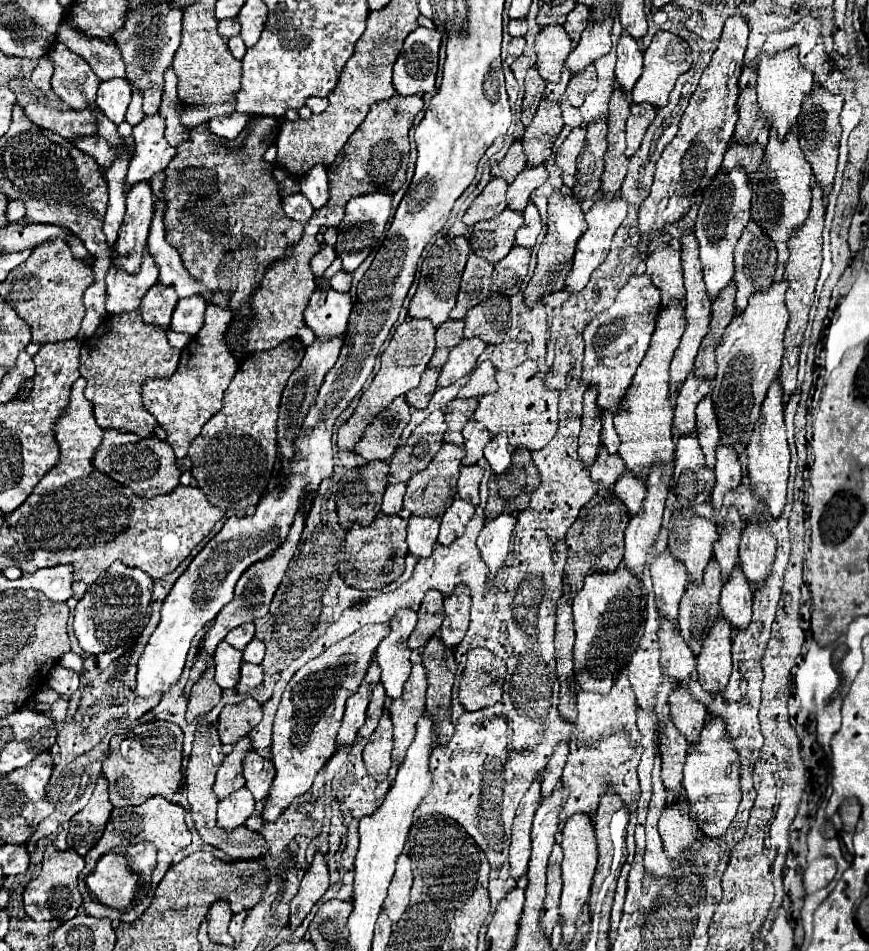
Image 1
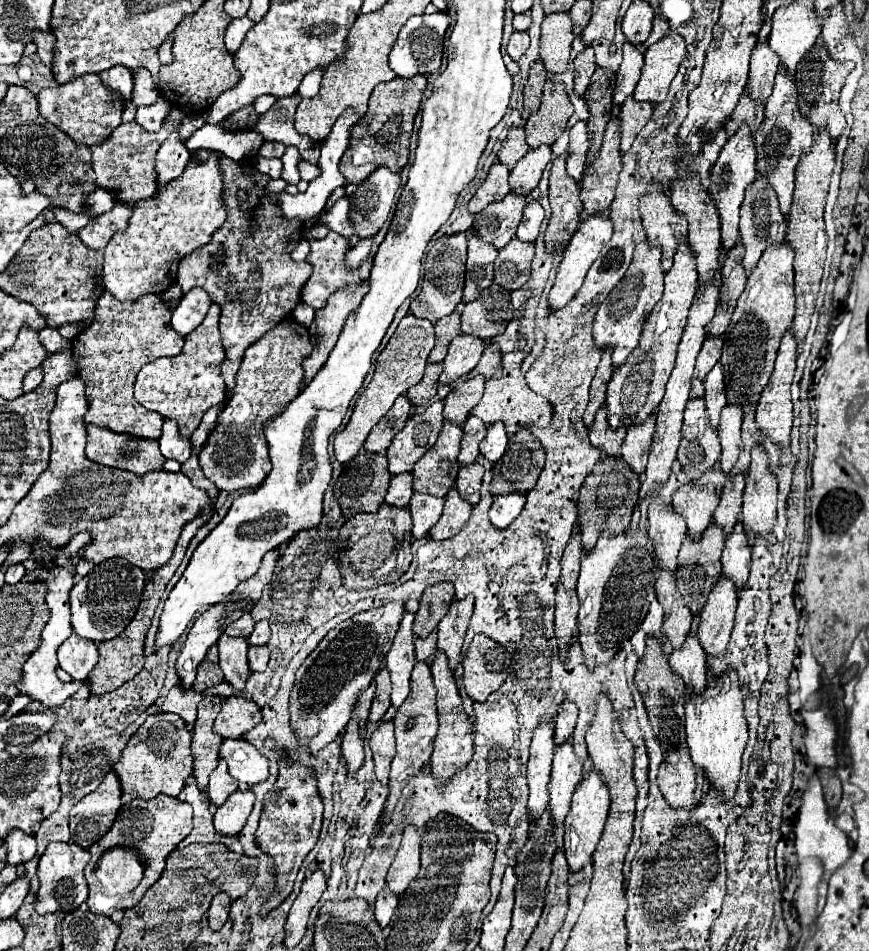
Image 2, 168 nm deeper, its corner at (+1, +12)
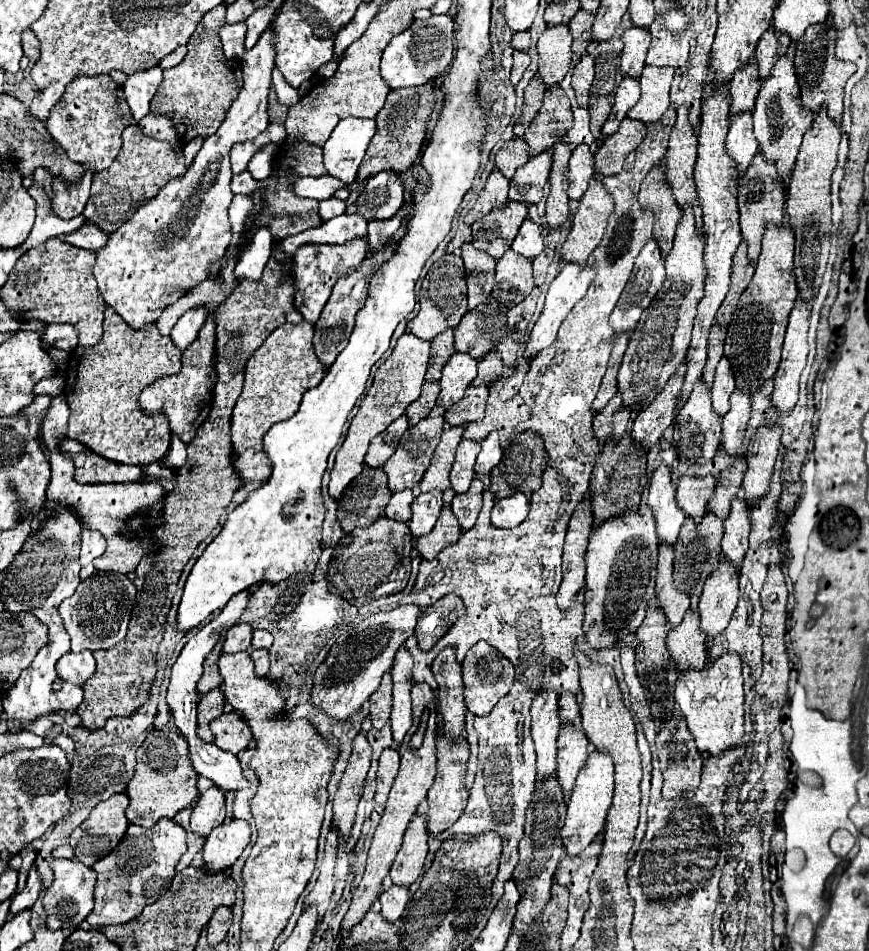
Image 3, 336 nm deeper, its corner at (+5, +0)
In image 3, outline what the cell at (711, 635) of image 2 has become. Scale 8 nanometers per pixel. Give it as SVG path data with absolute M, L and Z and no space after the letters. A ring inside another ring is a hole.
M723 561L719 569L711 573L711 577L705 581L699 599L699 629L707 639L715 639L717 635L721 635L731 621L739 599L737 571L739 569L735 569L735 565L727 565L727 561Z

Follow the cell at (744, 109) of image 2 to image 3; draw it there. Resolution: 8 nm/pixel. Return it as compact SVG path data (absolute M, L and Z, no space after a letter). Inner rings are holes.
M751 61L751 65L743 69L743 73L735 73L729 85L729 93L731 93L729 117L753 111L755 99L759 93L759 73L757 73L755 61Z

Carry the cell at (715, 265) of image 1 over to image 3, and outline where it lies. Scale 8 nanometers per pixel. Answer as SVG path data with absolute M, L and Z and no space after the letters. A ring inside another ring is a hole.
M743 113L743 117L735 117L731 123L729 135L725 139L727 155L733 159L733 171L737 173L737 179L743 177L747 171L747 165L757 155L759 145L753 137L753 125L751 125L751 113Z

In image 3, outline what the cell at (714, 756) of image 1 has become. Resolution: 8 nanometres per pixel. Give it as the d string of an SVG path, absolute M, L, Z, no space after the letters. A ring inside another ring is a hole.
M727 653L703 671L679 673L675 685L675 701L687 721L687 729L695 737L699 753L719 757L727 749L739 749L743 741L743 677L737 653Z

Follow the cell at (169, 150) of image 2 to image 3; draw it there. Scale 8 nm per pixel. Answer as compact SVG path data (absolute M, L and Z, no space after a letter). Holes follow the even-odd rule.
M149 111L137 125L141 127L141 131L143 131L145 135L155 137L155 139L161 139L161 141L167 141L167 143L171 143L171 147L173 147L175 153L181 153L179 135L177 135L173 123L171 123L165 115Z

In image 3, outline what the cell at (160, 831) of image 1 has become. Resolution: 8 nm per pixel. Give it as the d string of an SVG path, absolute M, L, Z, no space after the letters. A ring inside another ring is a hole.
M159 819L153 827L131 823L117 847L119 849L113 849L107 857L93 865L97 873L95 907L87 915L87 923L93 929L127 923L135 919L145 905L155 903L157 897L167 893L167 889L171 887L175 865L187 851L187 831L171 819Z

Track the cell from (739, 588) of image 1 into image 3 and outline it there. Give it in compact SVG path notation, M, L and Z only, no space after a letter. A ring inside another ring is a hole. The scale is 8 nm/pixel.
M735 499L731 503L731 513L725 521L725 537L721 541L723 549L723 559L741 565L747 553L747 537L751 529L751 519L749 519L749 509L743 505L743 499Z

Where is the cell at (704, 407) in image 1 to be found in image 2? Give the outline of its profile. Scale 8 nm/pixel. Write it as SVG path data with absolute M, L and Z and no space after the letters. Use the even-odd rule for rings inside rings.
M717 363L711 373L705 377L705 403L707 403L707 411L711 417L711 427L719 425L719 415L721 409L727 403L725 397L725 381L723 381L723 365Z

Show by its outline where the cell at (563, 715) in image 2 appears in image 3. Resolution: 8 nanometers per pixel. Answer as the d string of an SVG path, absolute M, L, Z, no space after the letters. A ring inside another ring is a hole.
M563 693L559 697L559 719L561 725L575 725L579 719L579 703L571 693Z

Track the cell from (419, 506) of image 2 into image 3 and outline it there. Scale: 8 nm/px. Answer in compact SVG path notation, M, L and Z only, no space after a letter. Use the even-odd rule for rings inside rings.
M431 491L431 493L421 493L419 497L415 497L413 505L413 517L409 521L409 529L413 533L415 539L429 535L435 521L439 519L439 513L443 509L443 501L441 501L441 491Z

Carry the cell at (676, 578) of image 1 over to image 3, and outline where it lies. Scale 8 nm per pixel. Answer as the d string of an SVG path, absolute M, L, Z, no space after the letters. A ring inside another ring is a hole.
M659 465L649 481L647 505L651 507L653 519L657 523L659 543L673 547L677 543L677 535L679 535L679 529L683 525L685 515L677 507L675 483L671 481L665 465Z

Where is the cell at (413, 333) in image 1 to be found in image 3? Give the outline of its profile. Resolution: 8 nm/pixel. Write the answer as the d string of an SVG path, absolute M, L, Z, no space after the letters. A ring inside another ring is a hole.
M403 333L393 349L393 353L381 363L381 367L375 373L373 385L367 393L367 397L361 401L357 415L351 419L347 437L341 445L341 449L337 451L335 457L335 467L331 471L331 481L329 481L329 493L331 497L339 499L341 491L351 483L353 477L357 477L363 469L363 457L367 453L367 445L369 441L379 435L383 429L389 427L389 423L393 423L397 417L401 417L407 409L407 405L411 405L419 393L421 393L421 385L425 381L425 371L427 371L427 361L429 361L429 343L415 337L413 333Z

